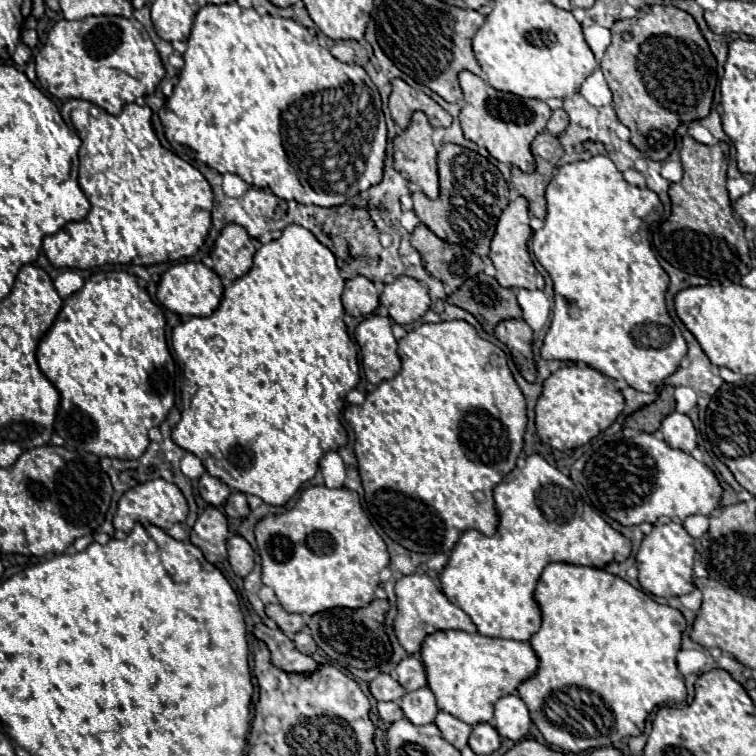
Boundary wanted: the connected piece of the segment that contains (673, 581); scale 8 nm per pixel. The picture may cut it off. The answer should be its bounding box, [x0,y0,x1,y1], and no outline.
[636,522,694,596]

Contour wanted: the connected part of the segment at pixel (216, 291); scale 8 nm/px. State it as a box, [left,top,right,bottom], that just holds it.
[156,262,224,316]

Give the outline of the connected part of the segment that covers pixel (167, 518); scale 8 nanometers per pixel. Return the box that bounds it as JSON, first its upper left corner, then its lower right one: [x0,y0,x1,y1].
[114,478,188,534]

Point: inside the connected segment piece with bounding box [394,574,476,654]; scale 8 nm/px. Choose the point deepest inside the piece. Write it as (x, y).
(422, 608)

